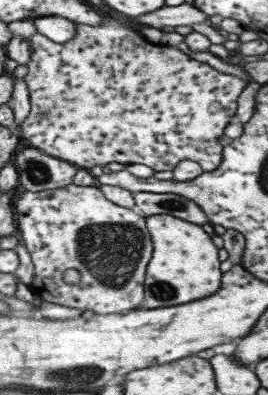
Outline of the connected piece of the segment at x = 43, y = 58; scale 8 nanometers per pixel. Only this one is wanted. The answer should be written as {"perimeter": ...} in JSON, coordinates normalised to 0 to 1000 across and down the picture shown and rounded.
{"perimeter":[[[381,43],[388,53],[354,68],[302,58],[280,61],[276,91],[243,109],[198,109],[160,89],[127,84],[101,96],[112,119],[108,157],[97,167],[101,185],[86,195],[104,230],[112,261],[108,286],[82,301],[75,329],[86,352],[108,357],[108,367],[134,380],[157,382],[194,400],[231,403],[239,410],[269,413],[287,425],[332,430],[351,418],[388,420],[414,408],[496,418],[526,413],[578,433],[638,433],[657,413],[679,403],[701,403],[739,413],[754,433],[780,435],[817,418],[828,400],[828,370],[810,349],[836,337],[840,319],[873,304],[884,243],[914,220],[925,200],[896,200],[877,190],[840,190],[780,170],[772,159],[728,154],[698,137],[675,132],[657,116],[616,116],[575,111],[545,101],[522,81],[504,81],[496,66],[448,61],[422,46]]]}

